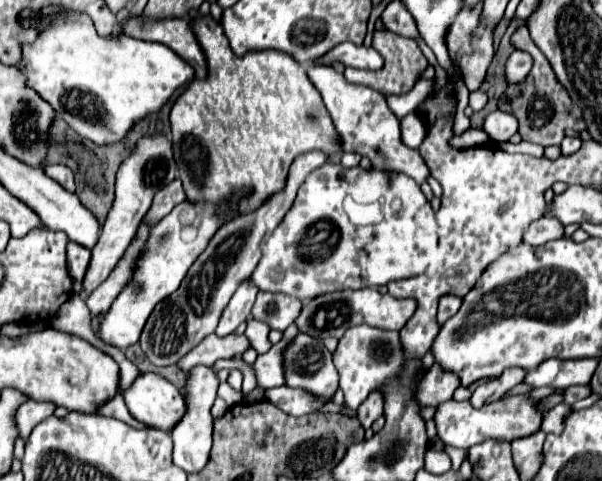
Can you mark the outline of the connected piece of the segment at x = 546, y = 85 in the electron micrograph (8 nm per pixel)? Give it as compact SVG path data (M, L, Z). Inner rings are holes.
M522 25L514 31L510 43L514 45L514 49L520 49L520 51L526 51L532 55L534 59L534 65L528 73L528 77L522 81L522 83L516 83L512 87L506 89L506 93L500 97L500 103L498 107L506 113L512 113L518 123L520 123L520 129L518 133L522 135L524 141L530 141L530 143L538 143L542 147L548 147L548 145L560 145L562 137L564 137L564 131L570 127L574 131L580 131L584 129L584 119L582 119L582 111L578 105L574 105L566 93L566 89L562 89L562 85L556 81L556 75L550 67L550 63L546 61L546 57L540 53L540 49L534 45L530 33L528 33L528 25Z

